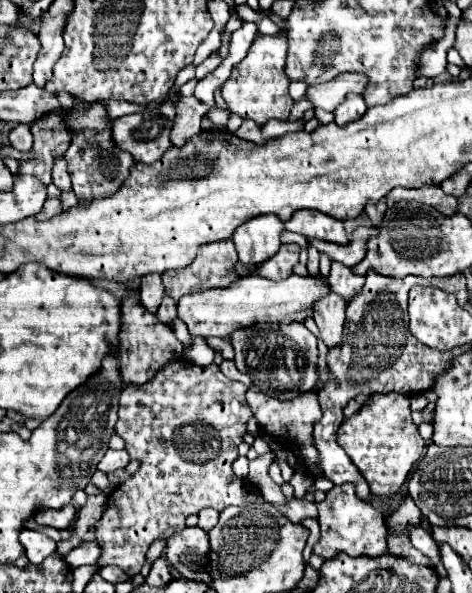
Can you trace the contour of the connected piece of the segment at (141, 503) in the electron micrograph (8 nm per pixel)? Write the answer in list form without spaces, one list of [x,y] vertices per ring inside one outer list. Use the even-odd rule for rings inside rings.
[[[182,359],[164,363],[154,379],[144,385],[124,387],[116,435],[126,441],[126,451],[130,459],[140,461],[140,469],[110,493],[116,507],[108,507],[96,523],[96,541],[102,545],[100,567],[118,565],[134,577],[140,573],[144,553],[152,541],[166,531],[182,531],[188,515],[204,507],[222,511],[230,505],[244,505],[248,497],[256,501],[256,495],[244,489],[246,483],[238,481],[230,471],[230,463],[238,455],[236,447],[246,433],[246,421],[252,417],[244,395],[246,385],[224,377],[218,365],[198,367]],[[172,371],[176,371],[176,375],[172,375]],[[174,423],[178,423],[178,427],[174,427]]]

